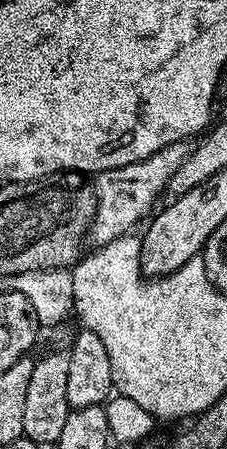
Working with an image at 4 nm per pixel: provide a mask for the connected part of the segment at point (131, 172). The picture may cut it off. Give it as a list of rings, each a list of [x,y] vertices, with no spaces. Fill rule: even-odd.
[[[190,140],[172,142],[172,146],[164,146],[164,150],[156,150],[156,154],[140,162],[132,162],[128,166],[109,168],[97,173],[92,181],[94,217],[88,233],[89,243],[91,240],[94,248],[102,248],[108,242],[127,235],[138,223],[141,225],[155,211],[154,203],[157,202],[158,195],[169,189],[172,174],[180,170],[180,165],[183,164],[184,158],[188,158],[191,147]]]

